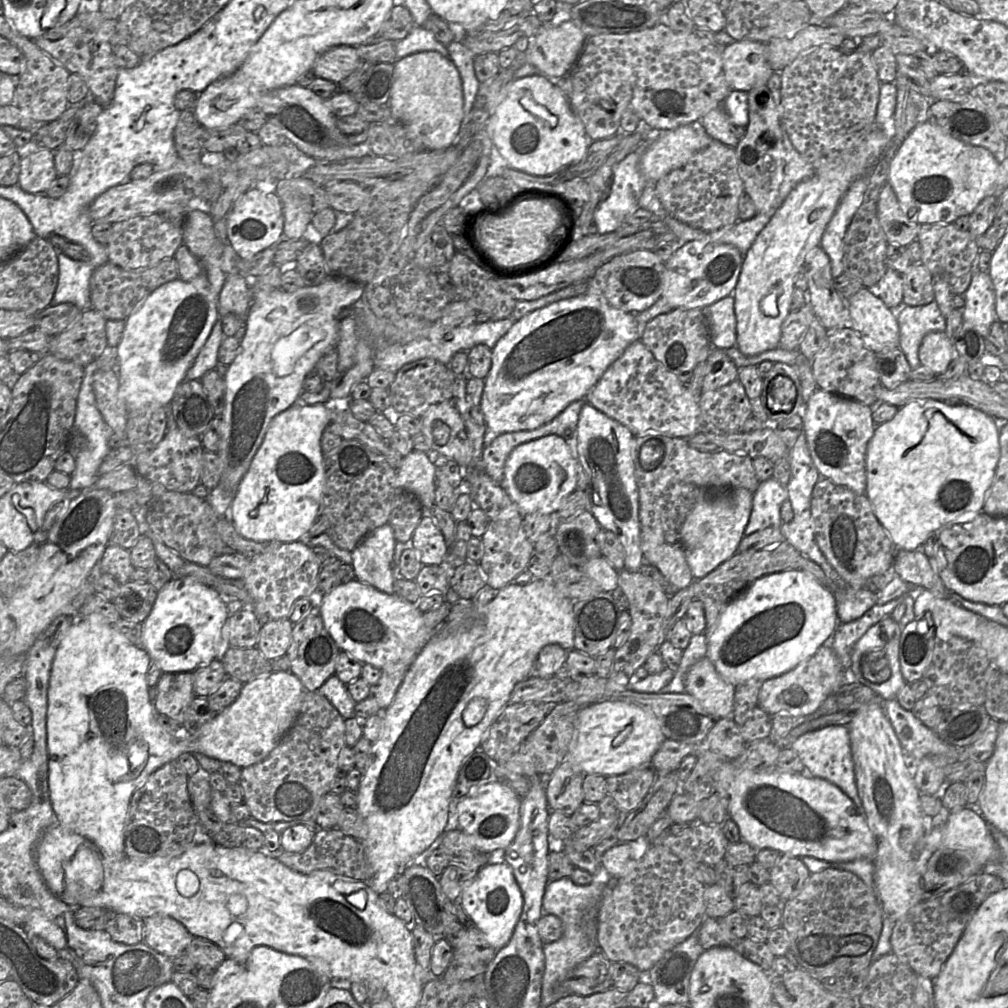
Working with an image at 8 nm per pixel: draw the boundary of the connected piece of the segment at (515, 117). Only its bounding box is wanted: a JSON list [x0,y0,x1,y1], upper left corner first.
[486,75,594,176]

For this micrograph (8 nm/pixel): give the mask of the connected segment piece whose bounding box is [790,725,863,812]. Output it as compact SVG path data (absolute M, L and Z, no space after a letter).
M829 725L807 732L799 736L790 747L802 760L807 773L825 779L838 786L855 803L856 807L863 812L862 801L858 795L856 785L848 726Z

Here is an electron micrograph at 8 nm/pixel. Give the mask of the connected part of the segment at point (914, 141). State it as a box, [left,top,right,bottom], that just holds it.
[887,121,1000,225]

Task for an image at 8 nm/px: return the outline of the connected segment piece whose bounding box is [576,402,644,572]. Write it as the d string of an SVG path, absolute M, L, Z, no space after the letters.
M586 402L576 428L577 452L588 478L590 511L600 525L617 535L625 551L625 569L638 572L644 564L639 520L639 493L635 477L635 439L624 425Z

